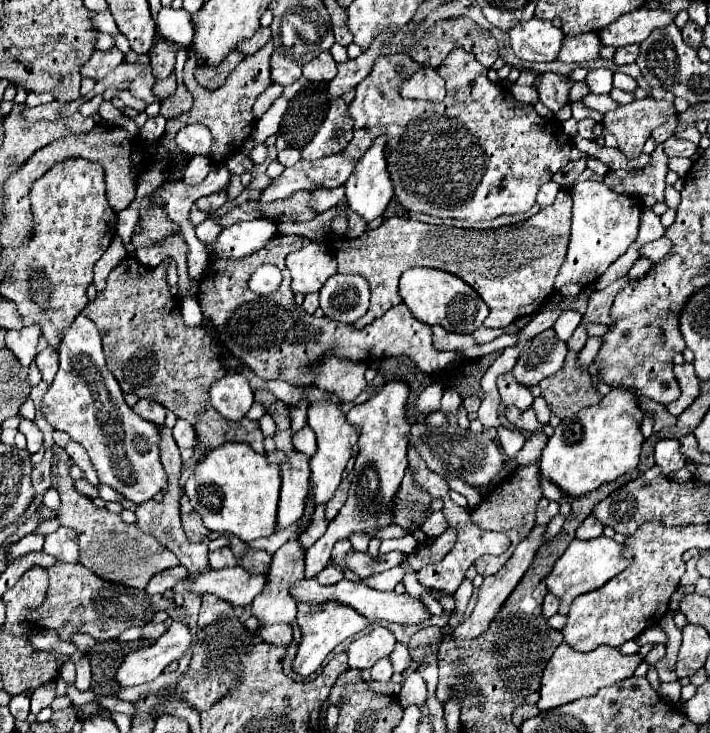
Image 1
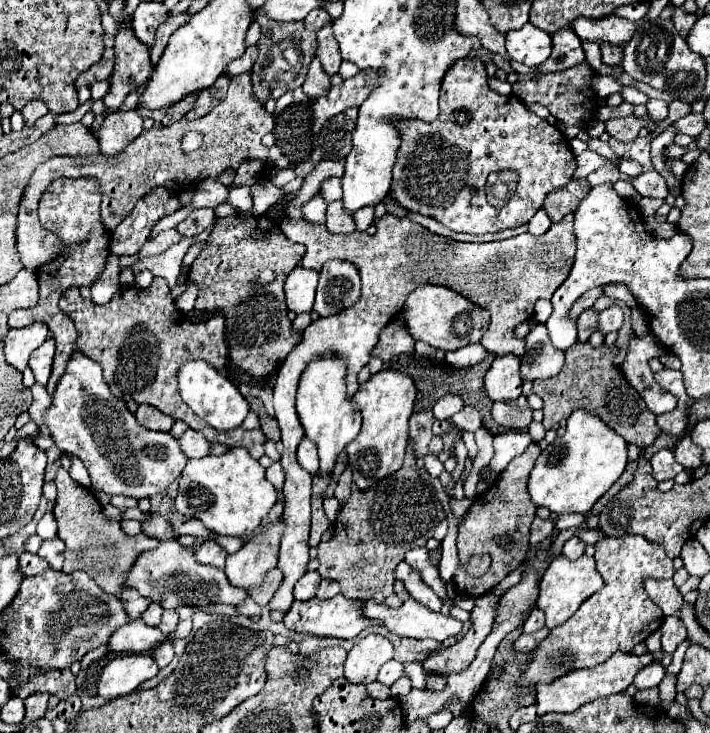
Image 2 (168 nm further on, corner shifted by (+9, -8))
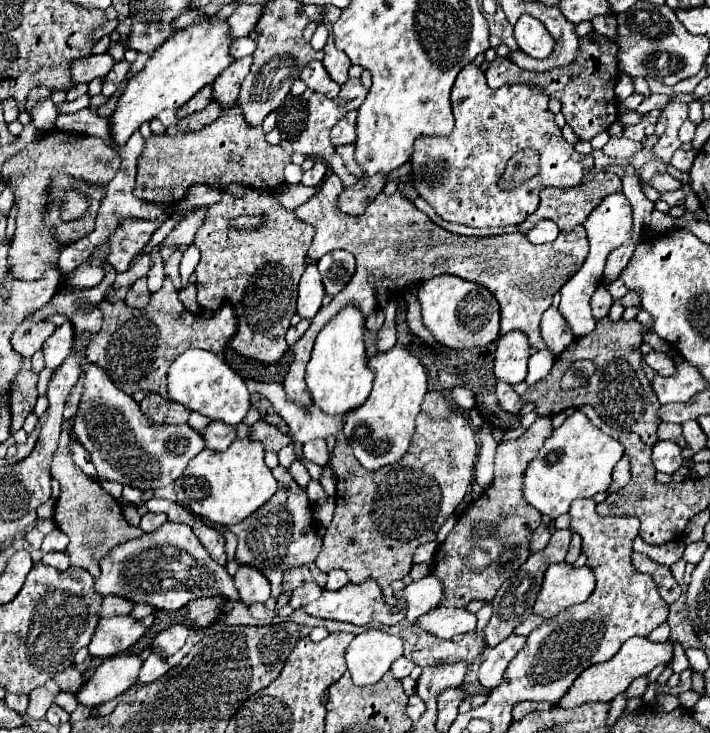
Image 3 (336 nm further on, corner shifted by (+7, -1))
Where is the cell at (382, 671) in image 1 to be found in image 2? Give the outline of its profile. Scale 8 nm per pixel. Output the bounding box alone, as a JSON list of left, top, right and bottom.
[378,659,404,685]

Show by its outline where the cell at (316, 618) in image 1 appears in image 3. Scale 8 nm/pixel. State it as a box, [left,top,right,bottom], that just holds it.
[302,580,404,626]

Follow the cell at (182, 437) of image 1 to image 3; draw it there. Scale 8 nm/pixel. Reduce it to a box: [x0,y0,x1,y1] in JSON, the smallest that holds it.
[202,422,236,450]

